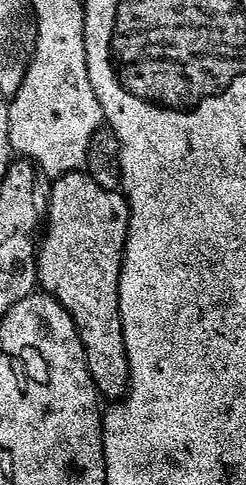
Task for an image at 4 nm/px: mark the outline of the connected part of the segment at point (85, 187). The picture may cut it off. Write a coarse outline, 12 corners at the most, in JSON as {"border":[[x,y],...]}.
{"border":[[57,174],[36,280],[72,314],[101,399],[128,392],[128,202]]}

